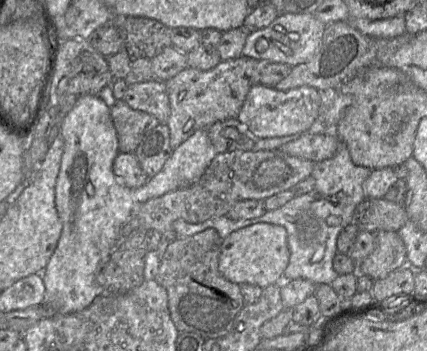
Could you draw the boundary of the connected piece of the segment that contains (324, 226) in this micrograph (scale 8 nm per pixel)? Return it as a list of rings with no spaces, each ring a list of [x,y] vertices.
[[[340,143],[333,157],[315,163],[311,174],[315,179],[315,187],[307,194],[295,196],[283,206],[251,219],[233,220],[226,215],[212,217],[200,223],[177,219],[172,227],[177,238],[185,238],[213,228],[221,239],[224,239],[237,229],[259,222],[281,225],[287,231],[290,253],[289,263],[283,273],[283,281],[306,279],[316,285],[330,285],[339,276],[332,266],[333,258],[338,253],[337,237],[344,227],[352,223],[356,206],[365,199],[363,183],[370,173],[369,168],[355,165],[347,147]]]

